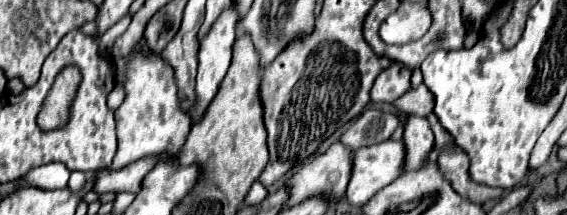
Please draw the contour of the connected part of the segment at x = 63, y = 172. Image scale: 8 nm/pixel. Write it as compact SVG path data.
M47 164L41 168L35 168L21 180L21 188L25 186L35 186L43 190L57 190L57 188L67 188L69 182L69 168L65 164Z

